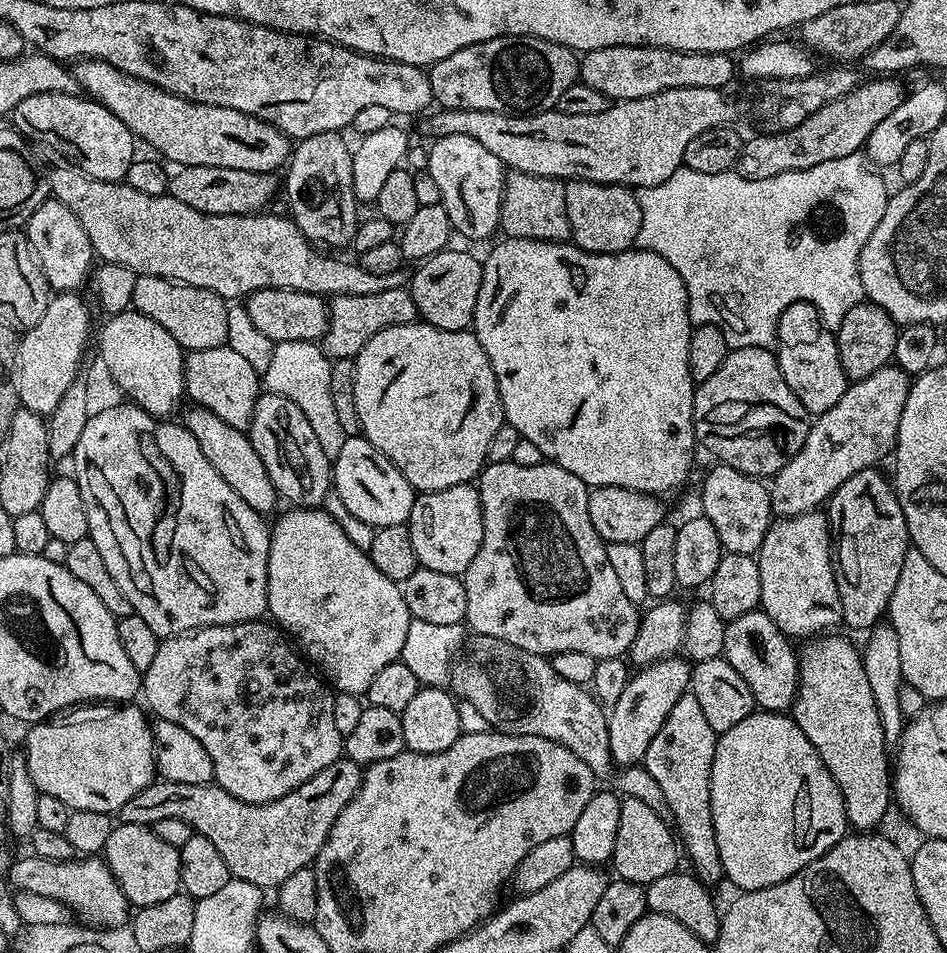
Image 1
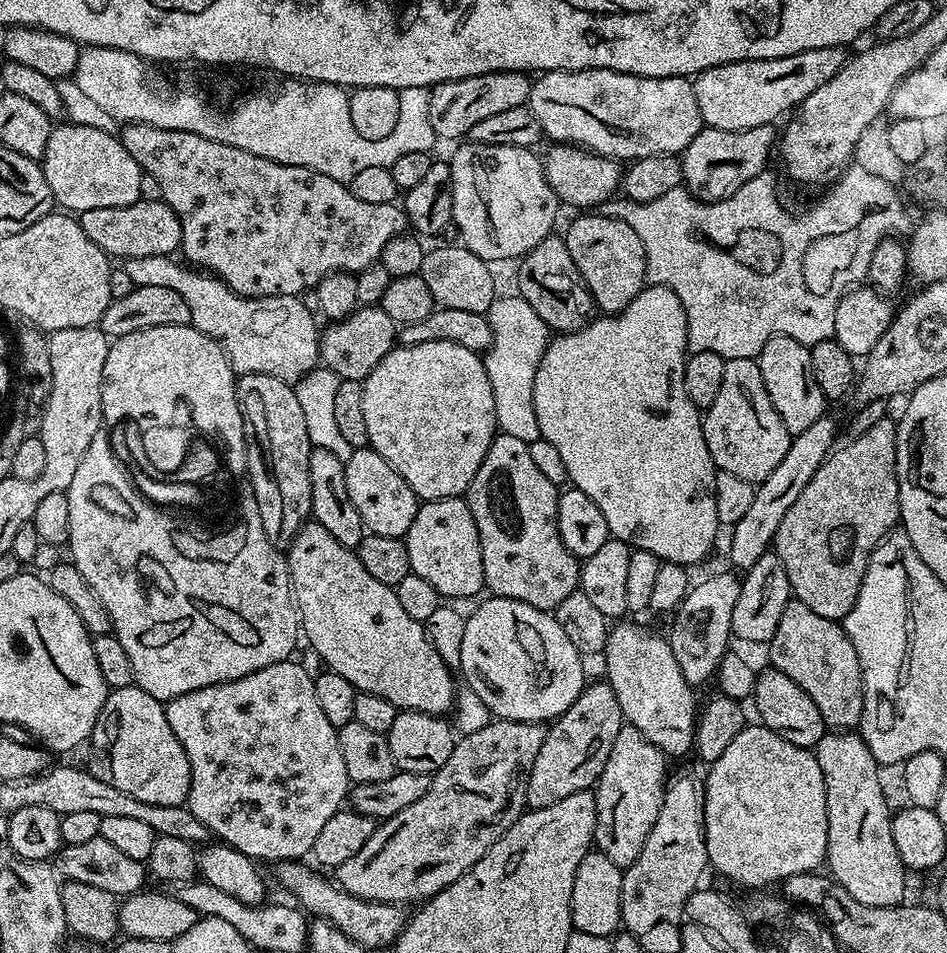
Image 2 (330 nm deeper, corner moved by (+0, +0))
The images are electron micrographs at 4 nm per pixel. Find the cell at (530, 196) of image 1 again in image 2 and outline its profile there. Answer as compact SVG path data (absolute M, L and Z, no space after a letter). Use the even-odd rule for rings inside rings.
M553 234L542 238L534 250L530 250L519 261L520 273L516 276L515 291L546 322L549 330L556 334L567 334L585 328L594 316L592 295L582 278L578 274L578 266L574 266L574 258L570 258L570 250L566 250L563 235Z

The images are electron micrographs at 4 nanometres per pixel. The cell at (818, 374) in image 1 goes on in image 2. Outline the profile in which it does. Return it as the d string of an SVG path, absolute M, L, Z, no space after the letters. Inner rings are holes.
M775 336L762 346L758 357L762 382L766 382L766 394L770 394L770 402L774 402L774 410L778 410L786 430L793 434L806 430L806 426L818 422L818 418L826 412L824 395L814 378L811 353L809 345L789 336Z

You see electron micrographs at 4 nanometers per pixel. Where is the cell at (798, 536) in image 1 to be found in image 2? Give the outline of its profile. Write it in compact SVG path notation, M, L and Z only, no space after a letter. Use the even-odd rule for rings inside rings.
M791 599L782 610L782 618L778 618L778 630L774 638L769 640L766 651L770 659L771 667L776 668L786 678L798 682L806 694L818 706L818 714L822 714L825 725L832 730L852 730L857 727L862 718L864 709L864 683L862 682L862 670L858 662L858 654L845 634L843 627L837 621L830 618L822 618L822 614L814 614L810 606L806 606L798 599Z

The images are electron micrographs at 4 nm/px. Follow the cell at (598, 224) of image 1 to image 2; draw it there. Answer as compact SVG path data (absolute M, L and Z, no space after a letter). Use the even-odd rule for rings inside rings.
M588 210L583 214L576 214L568 224L568 229L562 232L566 242L566 250L570 250L570 258L574 258L574 266L578 266L578 274L586 282L586 286L592 295L593 305L601 313L615 314L621 312L646 286L648 275L646 274L646 250L642 246L642 238L634 234L631 226L626 226L618 218L606 218L598 210Z

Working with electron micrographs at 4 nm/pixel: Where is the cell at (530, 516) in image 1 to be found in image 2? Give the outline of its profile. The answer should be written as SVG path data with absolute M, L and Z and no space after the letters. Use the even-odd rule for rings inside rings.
M500 432L492 437L490 450L486 450L486 458L482 458L482 466L478 466L478 474L474 474L474 482L469 486L466 499L470 506L470 514L474 514L474 522L478 526L478 538L482 546L482 570L484 571L484 587L493 596L502 598L514 598L518 602L526 602L543 612L552 612L559 604L564 604L570 598L570 594L580 587L580 565L581 561L562 542L562 534L558 534L558 498L561 489L550 478L545 478L540 471L534 467L530 458L528 444L522 442L522 438L510 438L510 434Z

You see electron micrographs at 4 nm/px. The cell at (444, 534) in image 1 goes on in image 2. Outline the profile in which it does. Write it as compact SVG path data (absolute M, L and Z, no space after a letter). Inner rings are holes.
M455 496L423 501L414 514L414 522L410 522L410 530L402 539L406 546L406 554L410 554L411 572L418 574L418 578L426 578L426 582L430 582L430 586L434 586L434 590L438 590L441 597L476 595L479 597L485 591L482 546L478 538L478 526L474 522L474 514L470 514L467 499Z

